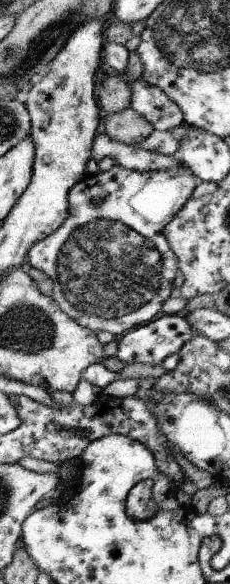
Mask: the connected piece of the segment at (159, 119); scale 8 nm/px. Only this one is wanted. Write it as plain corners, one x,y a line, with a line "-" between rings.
137,79
132,83
132,109
147,119
154,130
168,131
184,126
183,113
179,107
159,89

